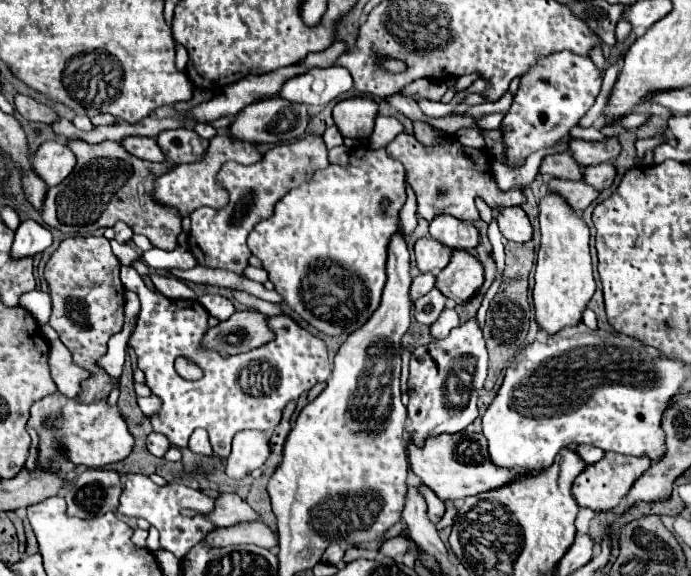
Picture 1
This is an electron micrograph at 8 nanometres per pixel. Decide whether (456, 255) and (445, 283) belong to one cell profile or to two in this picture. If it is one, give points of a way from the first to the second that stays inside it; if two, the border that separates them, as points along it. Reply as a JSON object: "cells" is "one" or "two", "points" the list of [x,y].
{"cells":"one","points":[[449,272]]}

